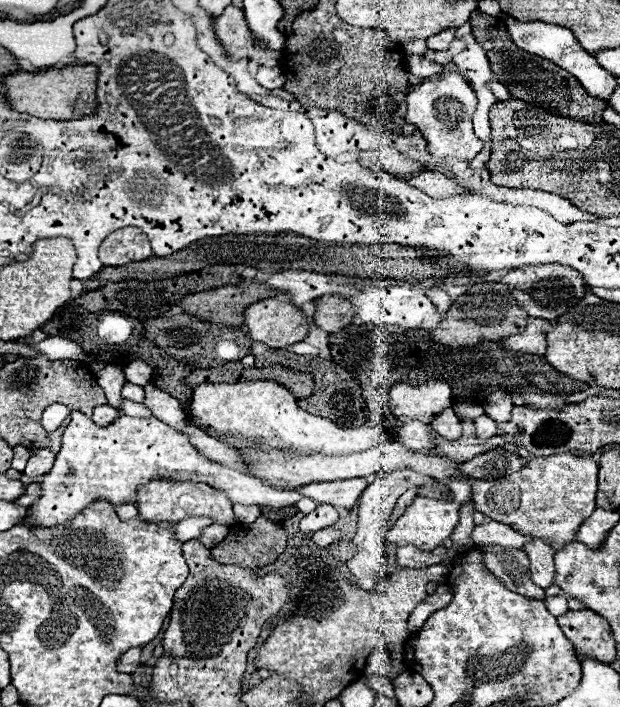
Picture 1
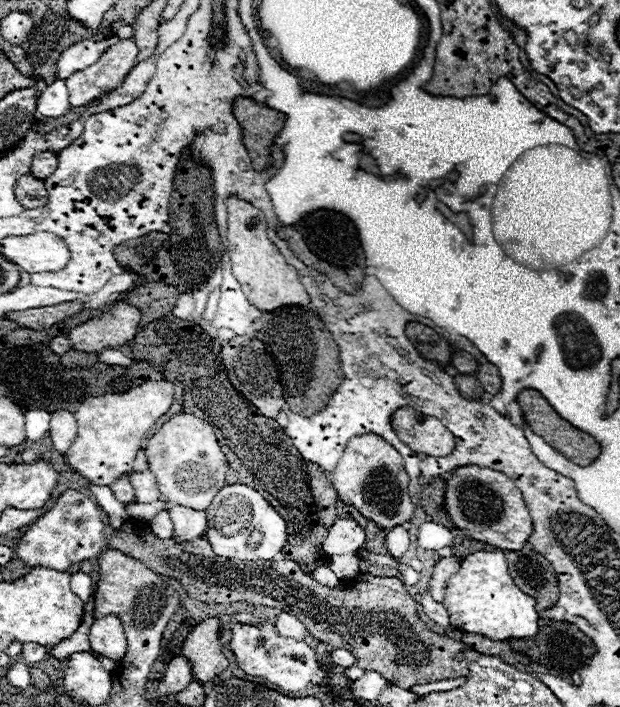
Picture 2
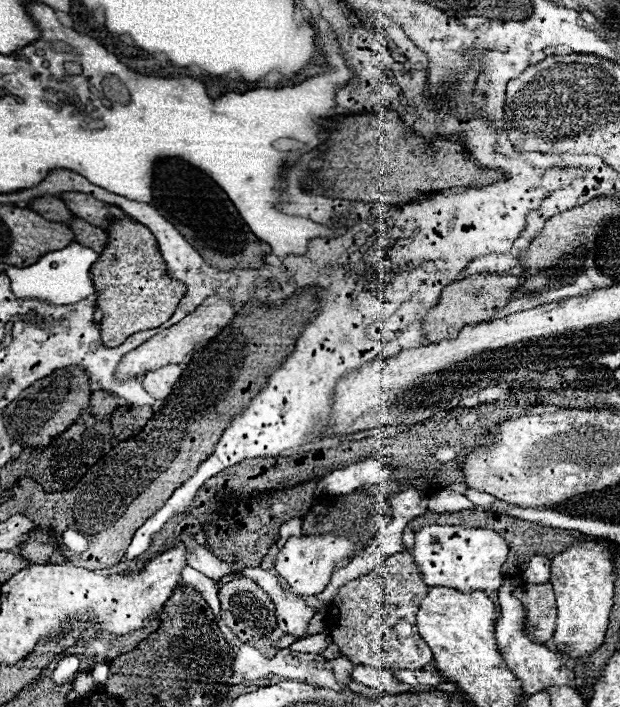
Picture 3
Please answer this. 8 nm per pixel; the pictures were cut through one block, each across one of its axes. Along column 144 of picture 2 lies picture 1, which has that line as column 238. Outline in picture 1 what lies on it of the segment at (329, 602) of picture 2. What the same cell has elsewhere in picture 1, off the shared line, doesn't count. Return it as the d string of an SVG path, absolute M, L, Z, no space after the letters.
M260 516L252 524L234 522L230 526L230 532L224 538L224 542L218 544L216 548L212 548L210 554L220 564L238 564L238 566L256 570L256 568L264 568L264 566L272 564L284 552L284 548L286 548L286 532L284 532L284 528L278 526L278 524L272 524L264 516Z

